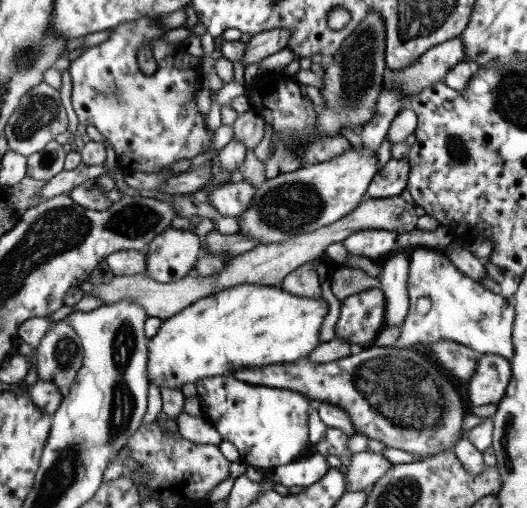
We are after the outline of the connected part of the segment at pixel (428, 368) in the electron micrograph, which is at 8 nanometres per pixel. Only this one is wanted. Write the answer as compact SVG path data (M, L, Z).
M372 343L369 347L356 349L350 355L331 362L314 363L308 358L302 358L284 364L234 368L228 370L227 375L249 384L302 392L318 403L336 404L344 412L348 412L354 433L364 434L367 439L377 439L384 443L385 447L419 453L421 458L426 458L438 455L444 450L454 449L456 442L464 437L461 433L462 418L469 414L468 410L464 411L460 395L450 387L450 383L440 370L442 369L436 366L434 359L430 359L418 347L394 348L392 345L378 347Z

